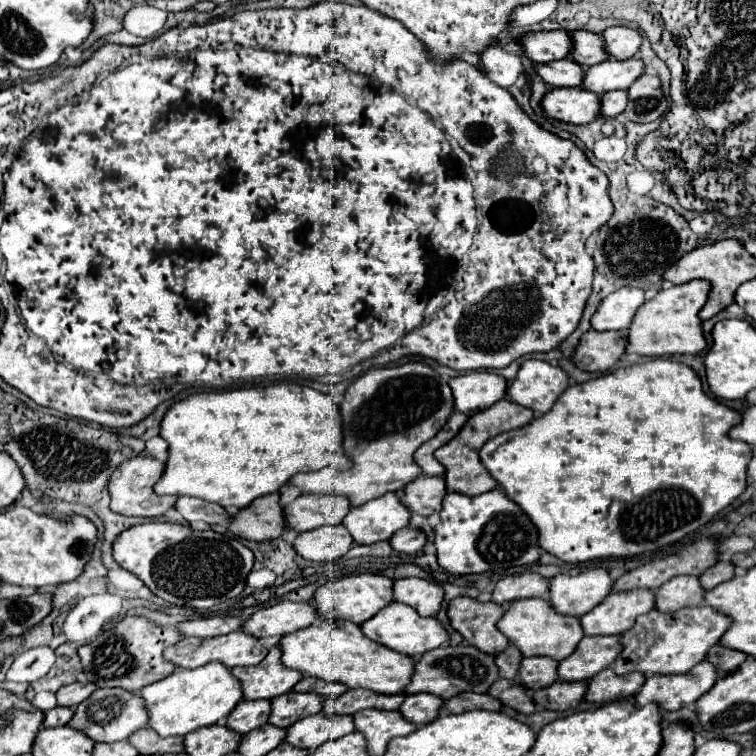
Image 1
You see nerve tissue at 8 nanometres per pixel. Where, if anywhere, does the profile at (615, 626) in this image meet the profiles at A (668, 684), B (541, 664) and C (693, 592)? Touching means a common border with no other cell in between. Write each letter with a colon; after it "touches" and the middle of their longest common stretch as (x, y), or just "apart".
A: apart
B: apart
C: touches (655, 599)

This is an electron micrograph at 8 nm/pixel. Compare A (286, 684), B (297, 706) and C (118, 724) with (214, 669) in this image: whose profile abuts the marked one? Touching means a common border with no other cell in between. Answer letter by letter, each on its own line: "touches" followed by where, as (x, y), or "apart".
A: touches (239, 681)
B: apart
C: touches (145, 707)

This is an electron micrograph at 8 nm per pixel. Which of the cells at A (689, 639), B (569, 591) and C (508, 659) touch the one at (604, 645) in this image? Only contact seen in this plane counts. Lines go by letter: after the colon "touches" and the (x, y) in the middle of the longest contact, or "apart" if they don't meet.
A: touches (620, 651)
B: apart
C: apart

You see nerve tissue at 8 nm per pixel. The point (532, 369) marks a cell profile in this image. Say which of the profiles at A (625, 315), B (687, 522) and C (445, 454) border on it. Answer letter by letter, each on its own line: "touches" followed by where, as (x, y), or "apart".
A: apart
B: touches (553, 402)
C: touches (521, 405)

